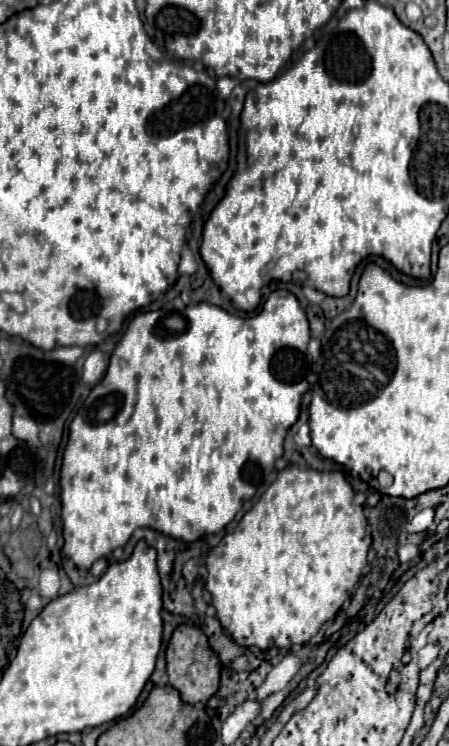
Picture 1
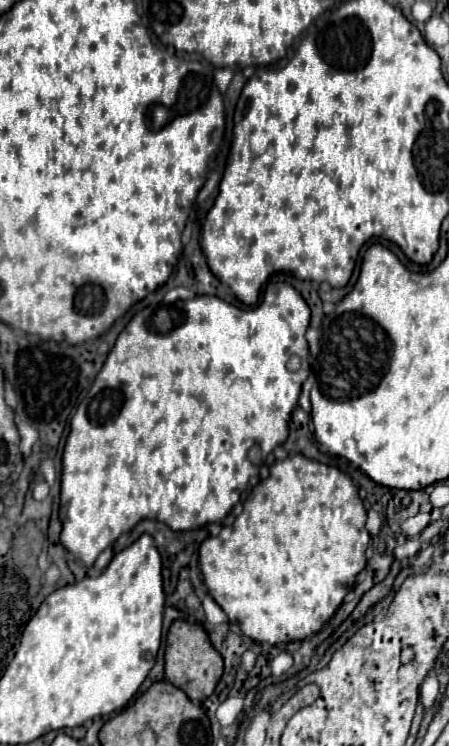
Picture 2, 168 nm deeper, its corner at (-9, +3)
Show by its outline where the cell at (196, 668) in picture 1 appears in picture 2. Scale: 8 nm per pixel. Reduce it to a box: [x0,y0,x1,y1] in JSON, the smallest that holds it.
[165,619,223,701]

